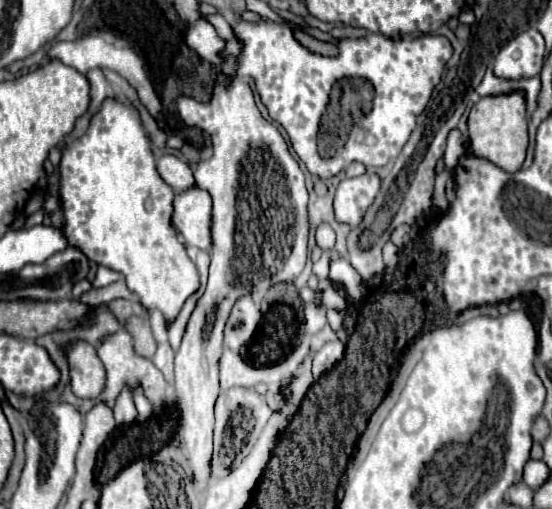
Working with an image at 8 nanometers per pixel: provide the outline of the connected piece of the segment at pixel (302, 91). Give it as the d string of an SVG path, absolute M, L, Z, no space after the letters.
M238 19L232 29L244 43L238 75L254 79L256 91L270 117L286 129L300 161L320 179L338 175L352 161L360 161L366 167L390 165L414 131L418 115L430 101L432 89L440 83L444 65L452 57L450 41L440 35L420 35L414 39L392 39L384 35L340 39L340 53L336 57L324 57L302 47L294 39L292 29L282 23L268 19L246 23Z

